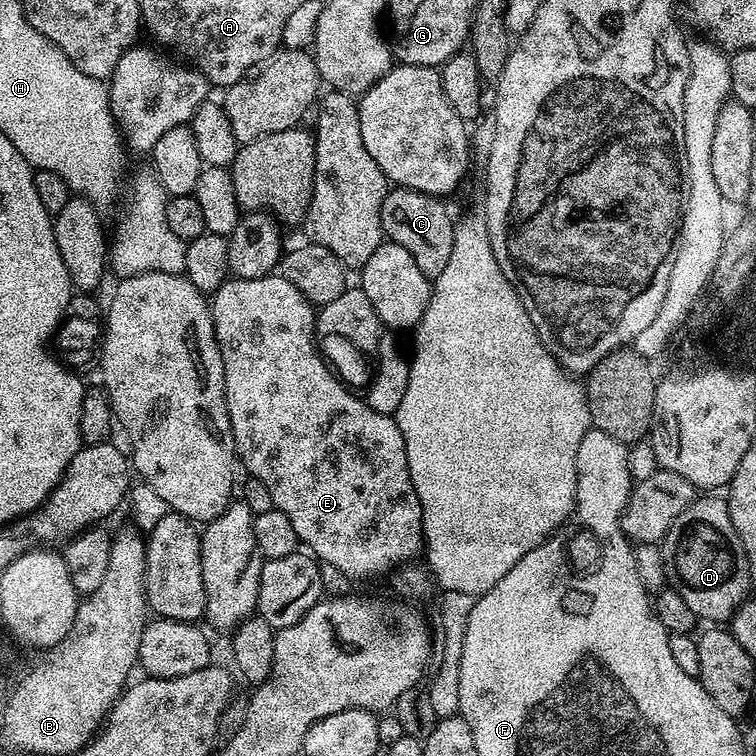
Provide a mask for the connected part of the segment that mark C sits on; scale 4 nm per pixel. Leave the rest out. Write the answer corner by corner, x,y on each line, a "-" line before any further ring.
399,186
388,191
382,202
382,230
385,237
408,251
418,270
429,278
435,278
446,270
446,262
450,262
450,254
454,251
456,224
444,203
441,197

